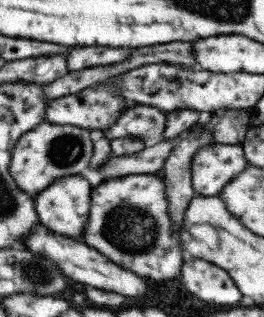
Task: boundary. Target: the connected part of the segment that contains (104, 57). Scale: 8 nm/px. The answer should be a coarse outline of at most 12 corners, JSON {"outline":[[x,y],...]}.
{"outline":[[68,48],[66,67],[78,71],[121,62],[131,48]]}

